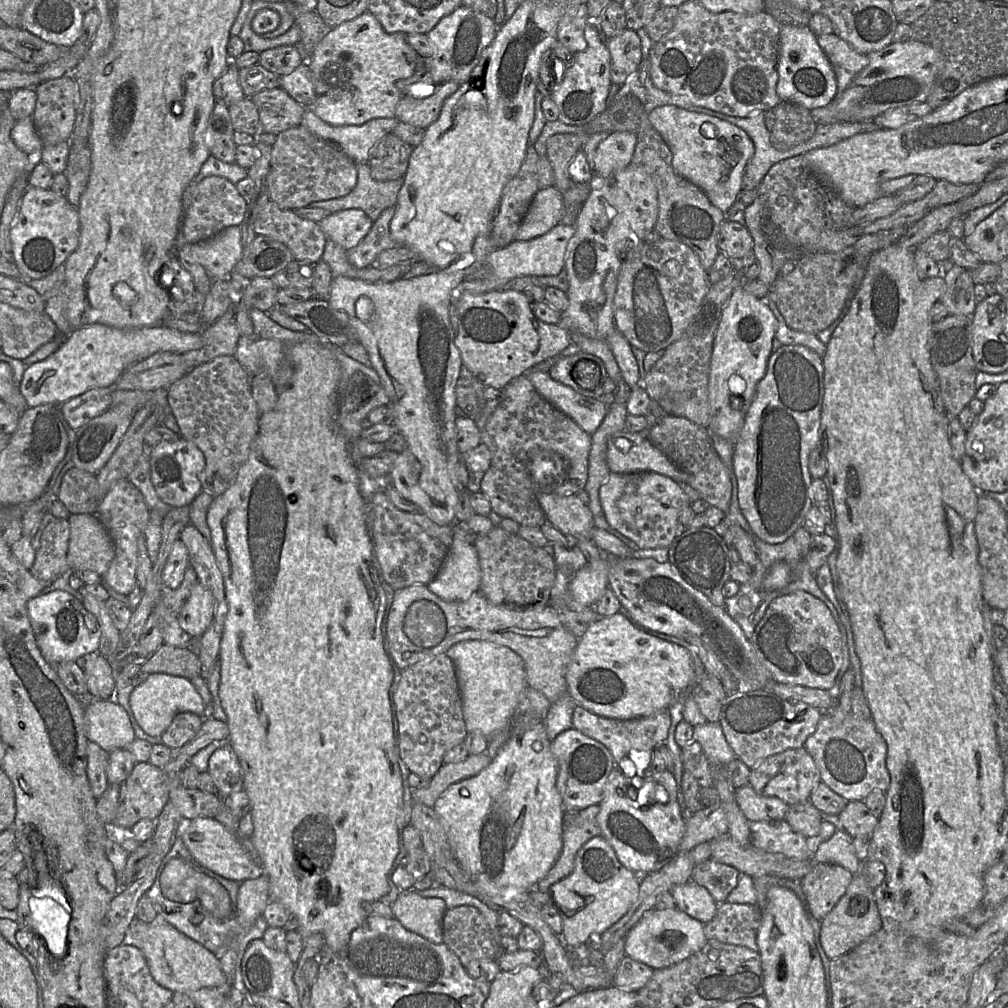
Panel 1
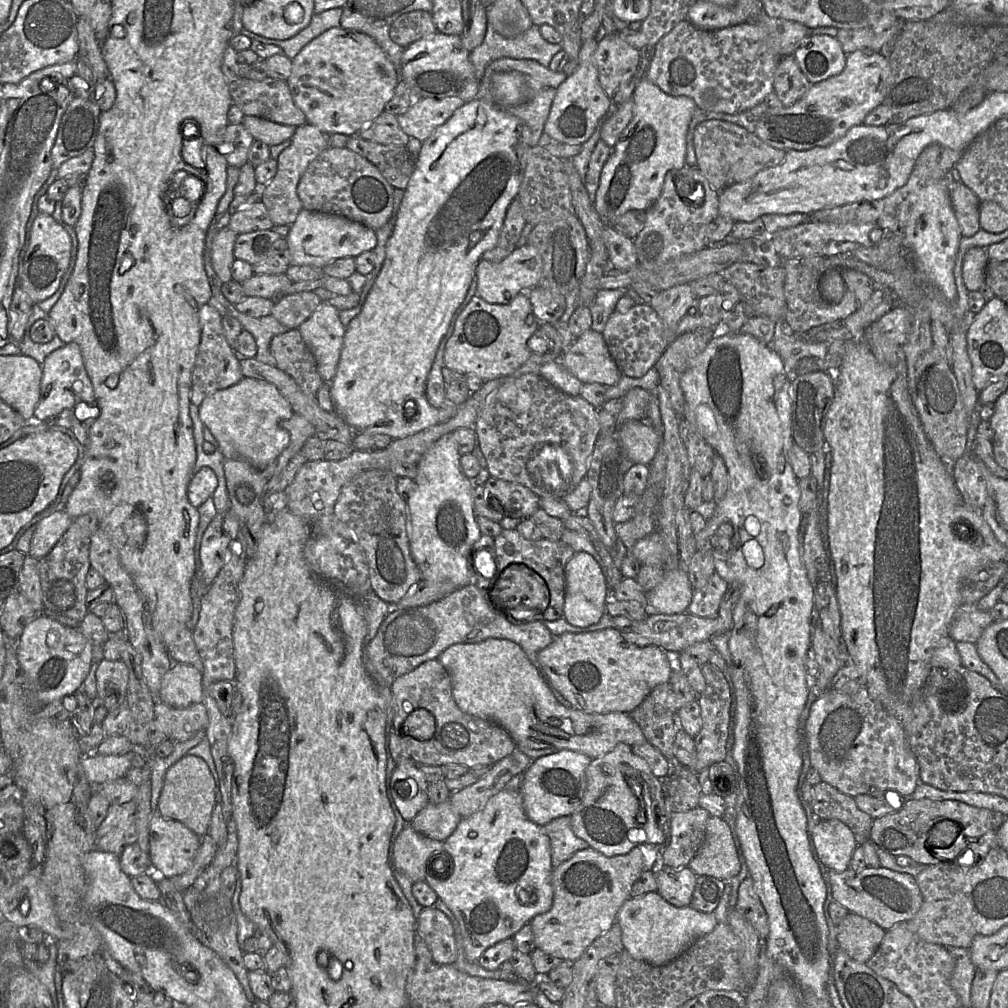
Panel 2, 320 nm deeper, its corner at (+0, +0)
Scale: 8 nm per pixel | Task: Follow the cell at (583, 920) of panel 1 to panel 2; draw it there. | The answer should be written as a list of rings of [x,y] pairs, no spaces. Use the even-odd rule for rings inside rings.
[[[588,847],[577,851],[570,859],[553,870],[553,903],[549,911],[535,916],[530,922],[536,948],[572,963],[616,922],[618,911],[630,898],[633,884],[648,867],[648,854],[643,847],[629,853],[607,857]]]

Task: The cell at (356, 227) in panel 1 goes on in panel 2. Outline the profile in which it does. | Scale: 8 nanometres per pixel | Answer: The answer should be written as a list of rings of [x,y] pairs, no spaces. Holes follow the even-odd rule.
[[[302,209],[287,235],[290,265],[309,265],[322,269],[341,258],[355,258],[372,251],[376,246],[375,231],[339,215],[319,213]]]

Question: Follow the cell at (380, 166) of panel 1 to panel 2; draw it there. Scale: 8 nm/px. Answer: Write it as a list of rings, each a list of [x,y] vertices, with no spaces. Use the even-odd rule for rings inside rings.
[[[354,134],[347,139],[346,148],[371,162],[393,187],[405,190],[413,173],[415,158],[402,145],[381,145]]]

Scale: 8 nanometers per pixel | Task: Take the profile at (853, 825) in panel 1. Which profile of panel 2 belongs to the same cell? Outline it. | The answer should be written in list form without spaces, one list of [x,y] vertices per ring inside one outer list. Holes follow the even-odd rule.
[[[904,798],[901,809],[873,820],[869,840],[878,848],[893,856],[907,856],[922,865],[943,863],[939,854],[929,849],[927,839],[932,827],[943,821],[951,820],[958,824],[959,831],[967,838],[967,843],[977,840],[989,831],[997,831],[1005,816],[996,811],[977,808],[956,800],[930,800]]]

